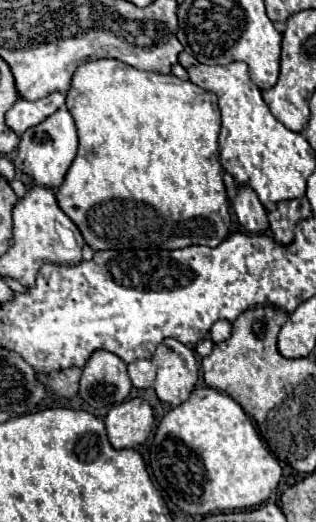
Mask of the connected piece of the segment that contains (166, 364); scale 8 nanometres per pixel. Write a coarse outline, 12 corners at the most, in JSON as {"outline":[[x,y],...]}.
{"outline":[[168,337],[156,347],[154,391],[184,403],[198,381],[192,349]]}

